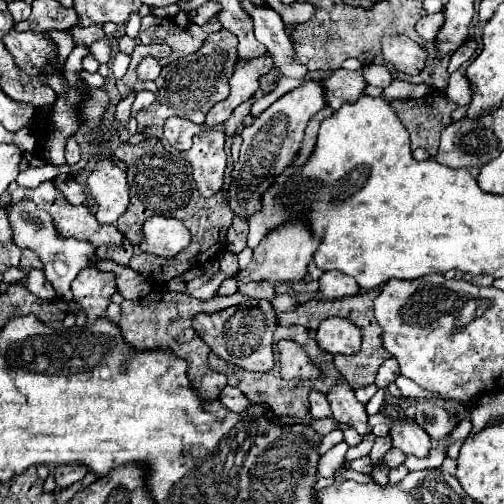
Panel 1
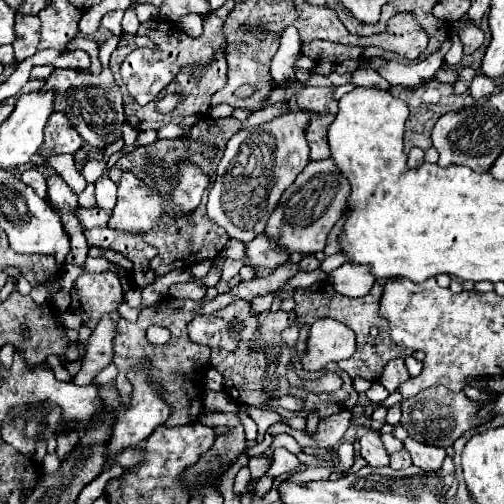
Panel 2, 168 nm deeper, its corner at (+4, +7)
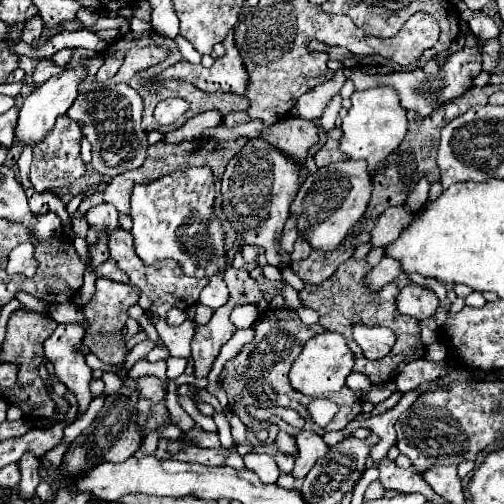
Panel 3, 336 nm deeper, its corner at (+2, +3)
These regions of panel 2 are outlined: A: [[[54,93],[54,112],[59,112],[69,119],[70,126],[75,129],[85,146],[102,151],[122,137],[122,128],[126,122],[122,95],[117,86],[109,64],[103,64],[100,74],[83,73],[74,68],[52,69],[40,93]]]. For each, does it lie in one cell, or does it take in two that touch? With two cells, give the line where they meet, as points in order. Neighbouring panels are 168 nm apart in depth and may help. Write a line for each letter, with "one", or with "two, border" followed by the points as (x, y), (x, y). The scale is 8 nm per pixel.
A: one

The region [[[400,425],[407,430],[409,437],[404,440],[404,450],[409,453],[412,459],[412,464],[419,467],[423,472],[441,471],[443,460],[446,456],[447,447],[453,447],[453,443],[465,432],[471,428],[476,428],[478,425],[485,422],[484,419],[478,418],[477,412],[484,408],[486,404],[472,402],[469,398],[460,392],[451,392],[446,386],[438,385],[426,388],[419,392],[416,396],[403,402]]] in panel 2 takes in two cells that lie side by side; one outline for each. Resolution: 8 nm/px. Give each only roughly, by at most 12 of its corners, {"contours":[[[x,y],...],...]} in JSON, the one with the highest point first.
{"contours":[[[446,386],[403,402],[400,425],[435,447],[485,422],[472,402]],[[404,441],[413,465],[423,472],[441,471],[446,449]]]}

